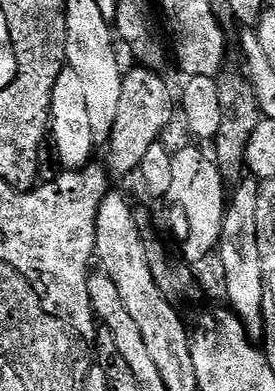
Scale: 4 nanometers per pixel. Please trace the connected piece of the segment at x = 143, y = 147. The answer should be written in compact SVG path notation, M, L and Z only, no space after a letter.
M143 65L130 71L127 70L120 87L120 107L116 114L116 127L112 127L112 135L108 152L110 152L110 169L114 173L131 173L148 152L148 147L159 144L162 132L176 117L176 101L170 98L170 89L157 70L148 69Z

